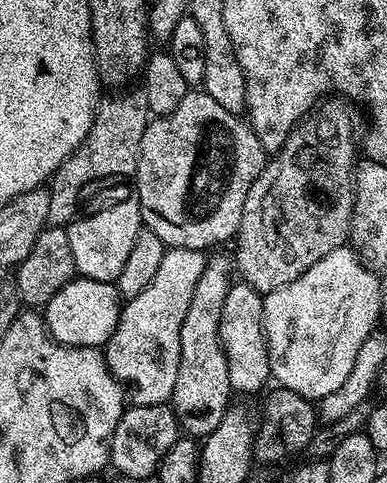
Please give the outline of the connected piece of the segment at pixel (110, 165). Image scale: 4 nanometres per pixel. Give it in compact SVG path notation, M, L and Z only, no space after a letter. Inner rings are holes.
M143 89L128 90L125 94L116 94L120 92L112 92L112 94L103 99L96 108L94 116L94 124L90 128L90 132L86 136L86 140L82 140L82 144L73 152L61 166L56 169L50 181L47 183L46 189L50 196L50 216L49 223L54 226L67 227L73 218L77 217L80 206L80 193L83 192L84 186L88 186L91 182L96 182L99 178L128 178L131 179L138 168L138 160L140 159L140 149L142 148L142 132L146 132L150 115L148 113L148 105L144 99Z

